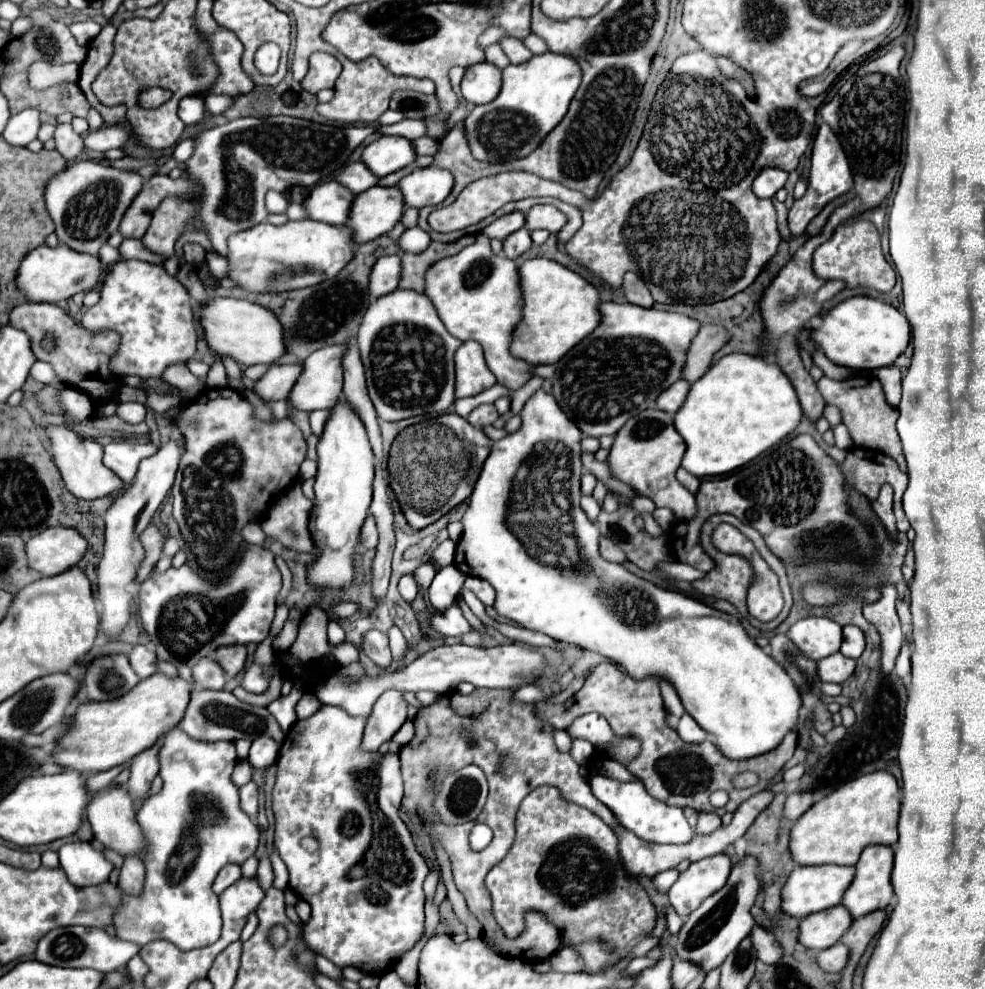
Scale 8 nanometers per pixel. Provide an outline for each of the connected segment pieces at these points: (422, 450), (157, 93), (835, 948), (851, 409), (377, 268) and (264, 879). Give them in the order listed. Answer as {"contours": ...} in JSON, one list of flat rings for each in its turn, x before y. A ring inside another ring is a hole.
{"contours":[[[456,413,438,415,432,421,420,421,406,427,392,443,388,469,390,485,408,523,414,529,424,529,468,499,490,447,492,441,488,435]],[[146,87,138,95,138,103,140,103,140,107,156,109,156,107,169,100,170,97,172,97,172,93,166,91,166,89,162,89,162,87]],[[836,943,818,953,818,965,824,971,842,971,846,967,848,957,850,957,850,949,846,949,846,945,842,943]],[[858,375,858,377,848,377,842,381,834,381,830,377,822,377,818,381,818,389,828,405,836,405,842,411,842,423,848,427,850,437,854,439,854,445,866,447,866,449,878,449,884,455,892,457,902,471,906,471,906,461,900,445,900,437,896,433,896,419,898,419,898,409,886,403,884,391,880,381,870,375]],[[388,255,380,257,370,273,370,295,372,299,382,297,384,293,392,293,400,283,400,257]],[[262,857,260,861,260,867,258,867,258,875,256,875,258,883,266,889,272,887,272,881,274,881,274,873,272,873,272,865,270,865,270,859,268,857]]]}

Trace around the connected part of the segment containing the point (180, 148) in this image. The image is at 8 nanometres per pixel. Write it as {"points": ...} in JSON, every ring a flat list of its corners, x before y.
{"points":[[192,138,183,140,174,149,174,159,176,161,188,161,194,153,194,140]]}

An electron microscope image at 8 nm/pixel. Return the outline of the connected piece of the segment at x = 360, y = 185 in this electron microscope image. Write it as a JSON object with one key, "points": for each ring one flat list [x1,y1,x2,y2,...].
{"points":[[350,163,340,171,336,181,340,181,344,187,348,187,352,193,358,195,358,193,378,185,380,179,374,177,374,173,370,173,370,169,364,163]]}

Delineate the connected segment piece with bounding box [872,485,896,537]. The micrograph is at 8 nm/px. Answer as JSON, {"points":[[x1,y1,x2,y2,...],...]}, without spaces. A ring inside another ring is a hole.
{"points":[[884,485,880,489,880,495,872,503,872,509,882,519,884,527,888,529,888,533,894,537,896,535,896,521,894,521,894,513,892,513,892,487,890,485]]}

